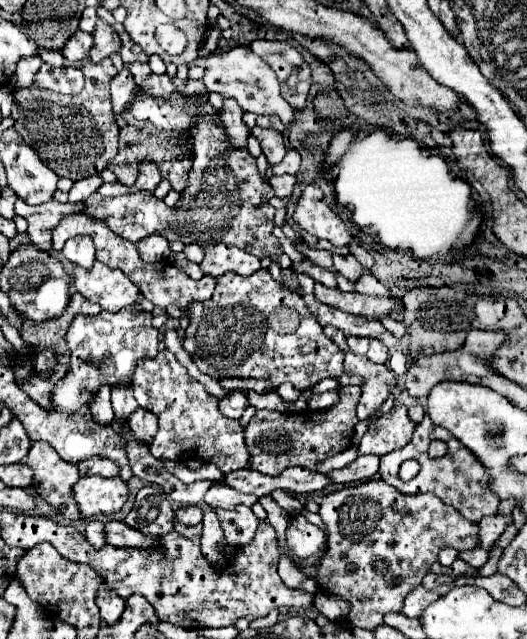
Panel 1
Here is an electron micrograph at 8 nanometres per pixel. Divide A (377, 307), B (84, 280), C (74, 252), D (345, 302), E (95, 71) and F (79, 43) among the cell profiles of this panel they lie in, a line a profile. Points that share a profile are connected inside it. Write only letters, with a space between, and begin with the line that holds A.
A D
B
C
E
F

